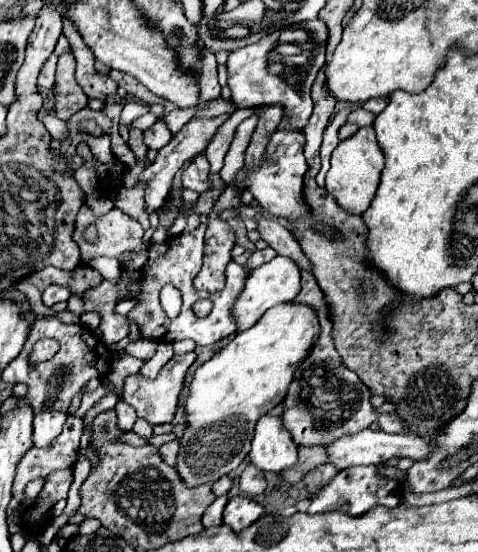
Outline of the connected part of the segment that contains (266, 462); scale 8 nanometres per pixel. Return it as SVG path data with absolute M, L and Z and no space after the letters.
M263 414L255 424L249 462L259 470L281 472L297 462L297 444L279 416Z

